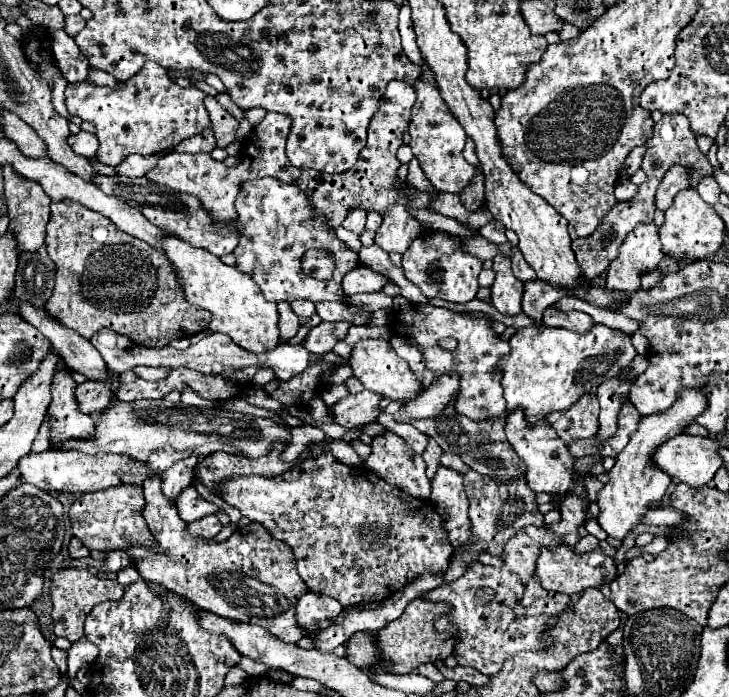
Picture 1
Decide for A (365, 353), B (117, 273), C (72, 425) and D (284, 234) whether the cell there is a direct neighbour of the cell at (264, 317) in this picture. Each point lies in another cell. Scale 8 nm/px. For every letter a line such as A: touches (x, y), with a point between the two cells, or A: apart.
A: apart
B: touches (183, 293)
C: apart
D: touches (256, 284)

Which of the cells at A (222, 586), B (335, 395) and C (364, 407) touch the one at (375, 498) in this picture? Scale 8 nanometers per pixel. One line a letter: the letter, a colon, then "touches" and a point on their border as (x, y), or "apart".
A: touches (289, 546)
B: apart
C: apart

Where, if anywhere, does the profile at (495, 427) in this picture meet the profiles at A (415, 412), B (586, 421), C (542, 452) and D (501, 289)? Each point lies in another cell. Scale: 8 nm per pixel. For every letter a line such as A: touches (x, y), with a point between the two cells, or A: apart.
A: touches (430, 416)
B: apart
C: touches (512, 446)
D: apart

